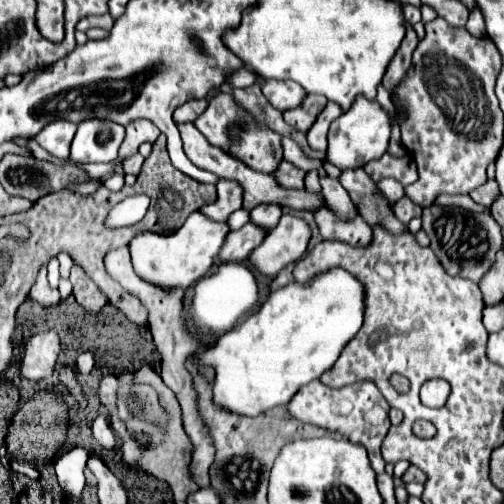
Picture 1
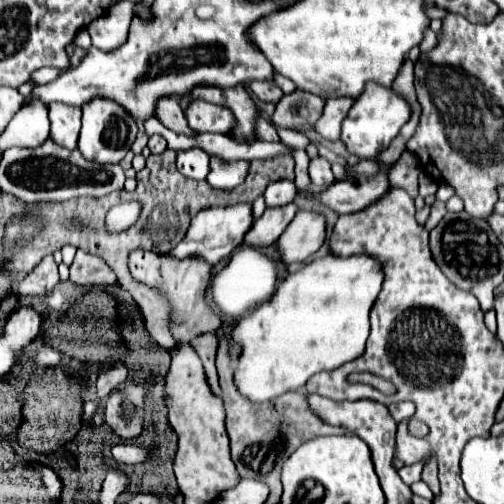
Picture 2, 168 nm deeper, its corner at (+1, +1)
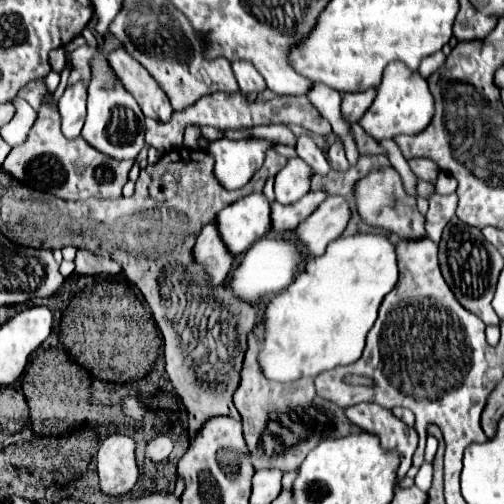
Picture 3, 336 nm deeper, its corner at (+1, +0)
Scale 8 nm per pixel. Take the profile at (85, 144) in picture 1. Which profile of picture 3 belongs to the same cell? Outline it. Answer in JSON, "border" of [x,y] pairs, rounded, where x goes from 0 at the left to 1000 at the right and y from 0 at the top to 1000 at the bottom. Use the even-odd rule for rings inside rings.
{"border":[[[200,79],[192,83],[188,99],[192,107],[177,123],[181,163],[177,163],[177,198],[173,198],[173,238],[161,266],[185,294],[208,302],[220,313],[268,317],[288,290],[288,230],[272,198],[244,175],[236,155],[216,135]]]}

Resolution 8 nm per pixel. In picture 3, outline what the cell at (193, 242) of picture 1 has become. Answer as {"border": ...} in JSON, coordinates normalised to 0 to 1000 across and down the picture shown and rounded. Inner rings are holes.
{"border":[[[494,385],[427,433],[454,500],[478,504],[538,456],[538,405],[526,385]]]}

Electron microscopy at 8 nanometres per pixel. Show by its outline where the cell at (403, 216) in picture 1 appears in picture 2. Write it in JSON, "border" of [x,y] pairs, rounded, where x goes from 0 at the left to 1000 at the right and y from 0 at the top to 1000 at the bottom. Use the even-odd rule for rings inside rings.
{"border":[[[800,304],[792,312],[792,319],[780,327],[780,335],[772,339],[772,355],[780,367],[808,375],[808,383],[823,395],[827,391],[827,351],[835,343],[835,327],[823,315],[823,308],[815,304]]]}

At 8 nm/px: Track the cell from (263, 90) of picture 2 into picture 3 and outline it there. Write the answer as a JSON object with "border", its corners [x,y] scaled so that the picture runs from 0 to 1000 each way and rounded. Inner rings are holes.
{"border":[[[466,119],[458,127],[458,135],[466,143],[466,159],[470,159],[478,183],[486,183],[486,187],[518,187],[530,175],[526,159],[498,131],[498,123],[490,123],[490,119]]]}

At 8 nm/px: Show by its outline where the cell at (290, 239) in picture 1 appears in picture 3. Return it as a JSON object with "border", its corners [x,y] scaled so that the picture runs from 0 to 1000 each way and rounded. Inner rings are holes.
{"border":[[[653,389],[589,452],[589,472],[609,488],[617,508],[645,500],[649,484],[681,464],[696,433],[696,413],[681,389]]]}

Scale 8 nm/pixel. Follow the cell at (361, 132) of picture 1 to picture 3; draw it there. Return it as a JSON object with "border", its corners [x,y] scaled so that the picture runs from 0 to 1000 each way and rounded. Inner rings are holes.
{"border":[[[780,123],[764,135],[760,159],[748,175],[748,194],[712,246],[744,278],[760,278],[760,274],[784,274],[792,266],[839,262],[839,254],[847,254],[847,246],[855,242],[859,226],[863,226],[863,210],[847,159],[831,143],[808,135],[800,123]]]}

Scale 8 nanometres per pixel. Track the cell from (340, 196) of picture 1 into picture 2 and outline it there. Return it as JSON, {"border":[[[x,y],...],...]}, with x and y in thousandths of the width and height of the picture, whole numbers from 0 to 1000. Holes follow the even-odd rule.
{"border":[[[625,312],[617,315],[617,327],[613,327],[613,351],[625,367],[633,371],[649,371],[657,363],[665,363],[665,351],[657,343],[657,327],[649,315],[641,312]]]}

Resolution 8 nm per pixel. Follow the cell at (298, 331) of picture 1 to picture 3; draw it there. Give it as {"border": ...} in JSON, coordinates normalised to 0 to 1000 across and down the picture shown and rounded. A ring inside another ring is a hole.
{"border":[[[736,460],[661,476],[645,504],[613,516],[581,563],[526,611],[530,659],[514,698],[522,742],[534,754],[581,758],[712,714],[752,603],[784,571],[788,552],[784,484],[768,464]]]}

